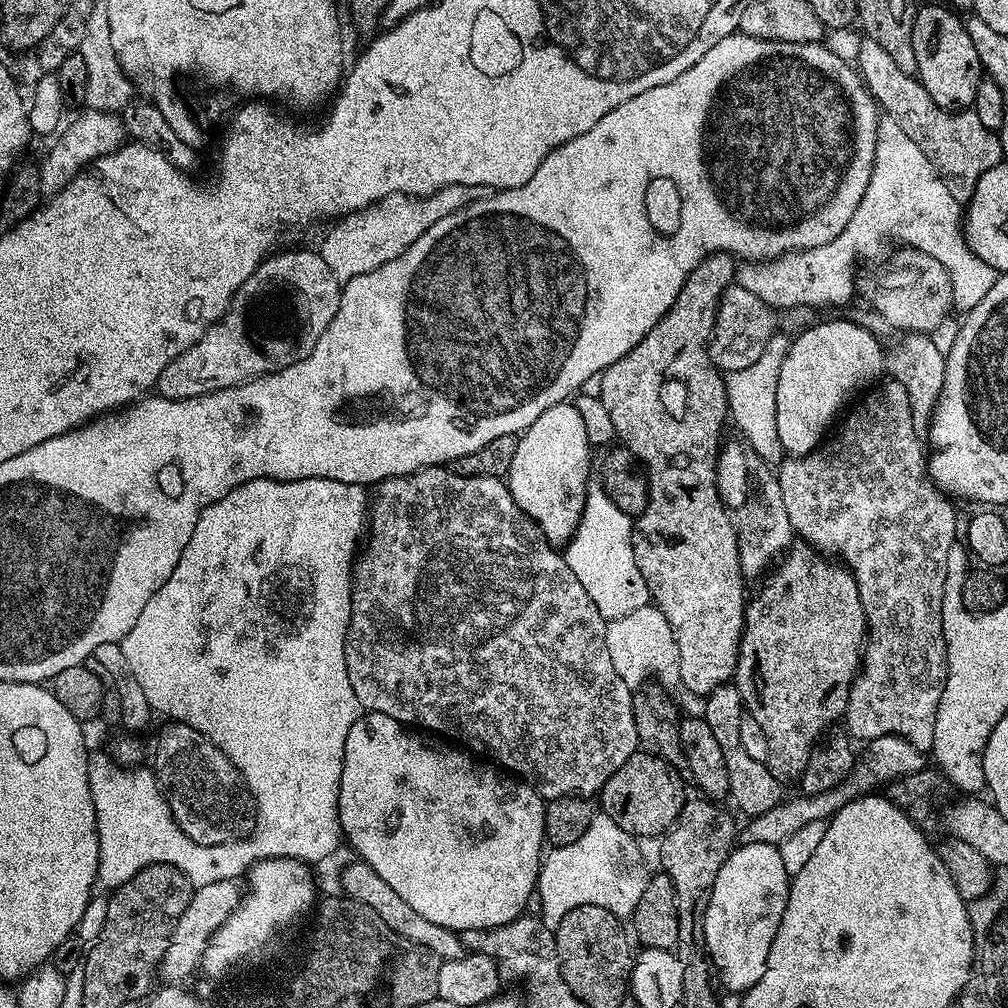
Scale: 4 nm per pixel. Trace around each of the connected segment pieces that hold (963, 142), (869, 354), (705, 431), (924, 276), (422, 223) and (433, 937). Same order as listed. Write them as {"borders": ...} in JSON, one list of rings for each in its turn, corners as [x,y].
{"borders":[[[[868,37],[861,41],[856,66],[868,92],[883,113],[898,122],[902,131],[918,145],[918,150],[922,150],[922,154],[930,158],[934,170],[942,178],[942,182],[946,182],[946,190],[950,190],[950,195],[960,205],[967,205],[978,186],[978,178],[982,178],[986,170],[1005,159],[1006,154],[1000,145],[999,135],[986,130],[974,111],[947,112],[945,108],[939,108],[934,98],[926,94],[919,79],[911,73],[899,70],[894,58],[882,46]]],[[[845,318],[816,324],[789,343],[778,374],[777,402],[778,438],[789,457],[812,452],[841,413],[881,379],[880,371],[883,373],[886,368],[886,352],[880,347],[881,341],[874,334]]],[[[716,252],[706,257],[690,275],[688,281],[682,286],[674,306],[657,324],[655,324],[618,362],[614,362],[605,370],[602,378],[602,394],[600,400],[610,412],[610,419],[614,422],[614,430],[619,443],[635,454],[636,459],[644,466],[648,477],[648,504],[643,512],[635,517],[632,530],[632,545],[634,546],[634,562],[638,562],[638,570],[642,570],[642,578],[646,578],[648,595],[654,604],[660,608],[662,614],[670,624],[674,634],[674,641],[678,646],[678,667],[681,670],[681,685],[693,696],[707,697],[718,686],[729,683],[736,675],[736,659],[740,649],[740,635],[744,632],[744,610],[746,607],[746,595],[744,596],[744,584],[746,578],[740,572],[740,559],[738,558],[738,538],[732,525],[730,512],[724,509],[720,501],[720,492],[716,489],[716,455],[720,452],[720,435],[724,432],[724,420],[729,419],[728,399],[726,398],[726,386],[724,376],[716,363],[710,358],[708,346],[716,331],[716,315],[720,313],[720,299],[724,291],[734,283],[738,276],[738,261],[729,252]]],[[[905,247],[897,260],[892,260],[884,268],[884,273],[872,288],[870,304],[882,314],[894,330],[901,328],[904,334],[932,334],[935,328],[953,311],[952,283],[942,262],[930,258],[917,248]]],[[[446,186],[434,194],[417,198],[415,196],[387,196],[363,208],[361,212],[343,217],[342,222],[335,223],[324,241],[318,245],[320,257],[334,270],[334,278],[347,282],[350,278],[358,278],[358,274],[370,274],[370,270],[378,270],[378,266],[386,266],[398,254],[402,254],[416,240],[422,240],[433,231],[439,220],[447,218],[451,212],[467,209],[472,200],[481,200],[490,195],[486,186]]],[[[359,858],[353,859],[353,861],[353,864],[345,866],[344,873],[340,876],[340,884],[344,887],[342,892],[347,899],[357,900],[370,906],[370,910],[374,910],[374,914],[378,914],[378,918],[382,918],[382,922],[386,922],[386,926],[390,926],[390,930],[394,930],[399,936],[410,942],[428,948],[441,961],[453,960],[465,955],[466,949],[461,944],[457,933],[452,932],[446,926],[438,926],[438,922],[430,922],[428,919],[422,918],[422,914],[417,914],[411,906],[406,906],[406,902],[402,902],[402,898],[398,898],[398,894],[394,894],[394,890],[390,890],[390,886],[386,886],[386,882],[382,882],[382,878],[378,878],[378,874],[374,874],[374,870],[369,864]]]]}

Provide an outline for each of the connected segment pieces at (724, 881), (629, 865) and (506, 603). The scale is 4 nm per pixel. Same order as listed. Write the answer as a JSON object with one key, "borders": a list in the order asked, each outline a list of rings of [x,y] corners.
{"borders":[[[[745,844],[733,847],[710,894],[704,919],[704,946],[711,967],[721,974],[725,989],[743,994],[766,974],[766,958],[778,934],[786,910],[790,877],[782,866],[782,854],[775,844]]],[[[598,810],[578,842],[570,842],[570,846],[561,848],[553,847],[552,853],[549,851],[541,859],[535,890],[541,900],[540,919],[555,926],[570,914],[570,910],[578,910],[578,906],[602,906],[615,916],[631,917],[650,875],[649,869],[640,865],[636,844],[637,841],[626,830]]],[[[441,466],[438,468],[423,468],[414,474],[390,478],[389,480],[383,480],[381,484],[375,485],[374,495],[370,500],[370,515],[366,525],[366,543],[354,561],[354,571],[352,573],[352,613],[350,614],[350,626],[348,627],[346,646],[344,647],[344,661],[346,662],[346,670],[350,674],[350,686],[354,686],[354,694],[358,698],[361,709],[377,712],[378,714],[386,714],[390,718],[397,720],[399,724],[415,726],[417,729],[427,730],[432,734],[439,734],[441,737],[471,750],[473,753],[483,754],[489,761],[499,765],[501,769],[507,770],[511,775],[529,784],[539,796],[544,797],[545,801],[557,800],[563,796],[591,797],[593,794],[599,793],[606,780],[631,755],[638,751],[640,743],[638,730],[634,726],[634,710],[632,709],[633,689],[625,685],[622,678],[618,676],[617,671],[614,670],[614,665],[610,660],[610,652],[606,648],[605,623],[605,618],[598,610],[598,606],[594,606],[594,602],[590,602],[590,594],[586,594],[586,589],[582,587],[582,582],[578,582],[578,578],[574,578],[574,570],[570,570],[570,566],[565,562],[563,555],[546,539],[539,526],[525,512],[520,510],[510,494],[507,483],[503,479],[490,478],[489,476],[466,478],[462,474],[454,474],[447,466]]]]}

